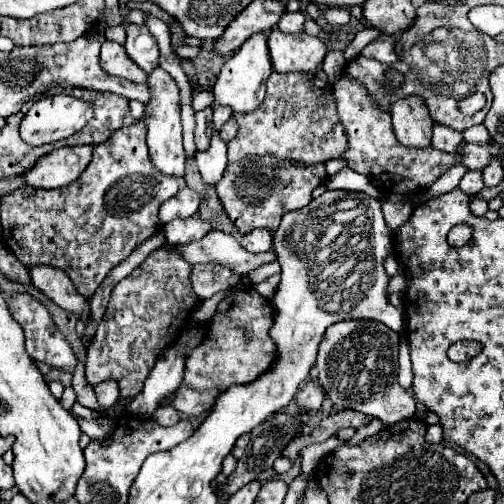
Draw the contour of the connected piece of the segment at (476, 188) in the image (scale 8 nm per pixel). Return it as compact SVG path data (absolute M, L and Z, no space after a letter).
M468 171L462 181L460 181L460 189L466 193L466 195L476 195L480 193L484 187L482 183L482 171Z

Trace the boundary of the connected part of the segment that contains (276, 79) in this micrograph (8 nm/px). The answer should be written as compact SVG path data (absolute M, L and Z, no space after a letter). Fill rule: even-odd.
M272 73L266 81L266 97L258 109L234 115L240 131L228 143L228 161L238 163L246 157L272 155L290 163L324 163L340 157L346 145L344 129L336 115L332 85L310 73Z

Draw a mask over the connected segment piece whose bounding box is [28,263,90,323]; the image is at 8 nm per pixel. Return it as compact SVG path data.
M40 263L40 267L28 267L28 273L32 285L44 291L56 305L76 313L78 317L82 317L84 323L88 321L88 301L76 291L76 287L72 287L72 281L68 279L68 275L64 275L64 271Z

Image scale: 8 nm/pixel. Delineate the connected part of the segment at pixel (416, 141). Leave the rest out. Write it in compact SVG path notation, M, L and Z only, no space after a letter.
M406 97L392 105L394 135L404 147L426 149L432 145L432 119L418 97Z

